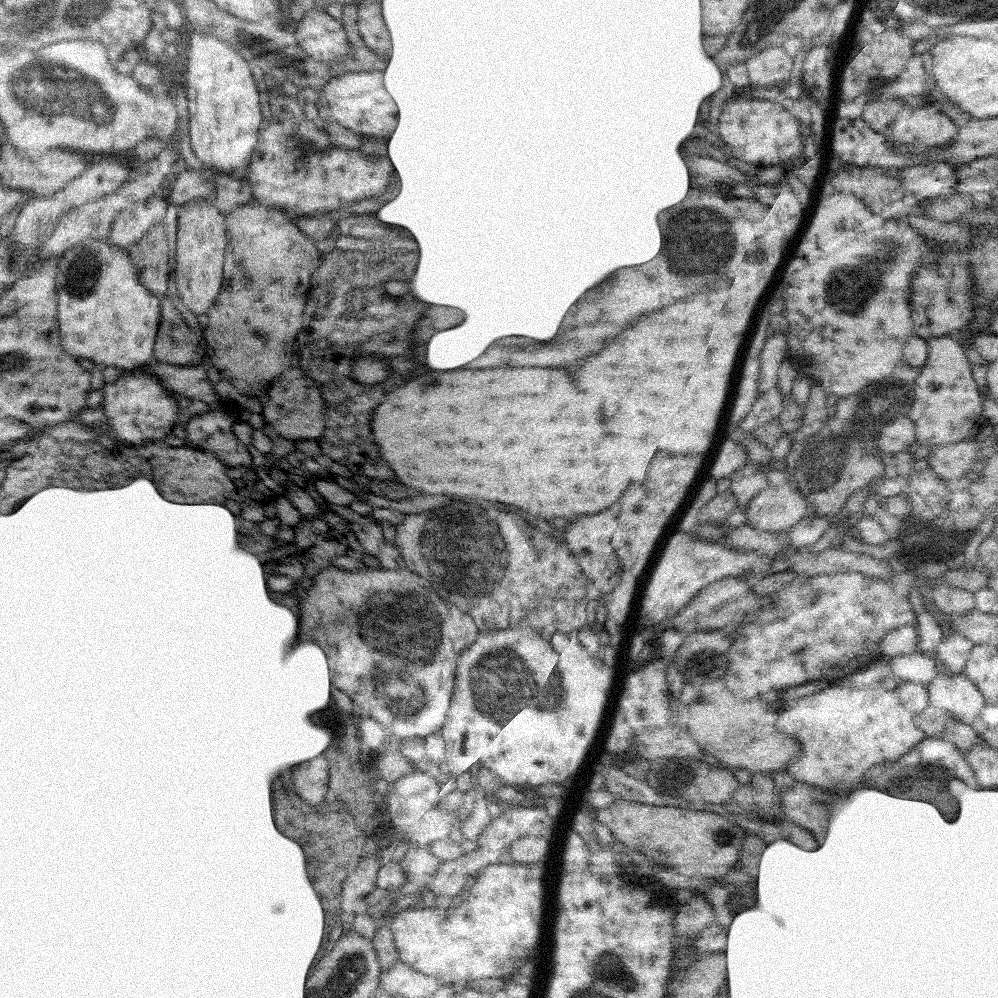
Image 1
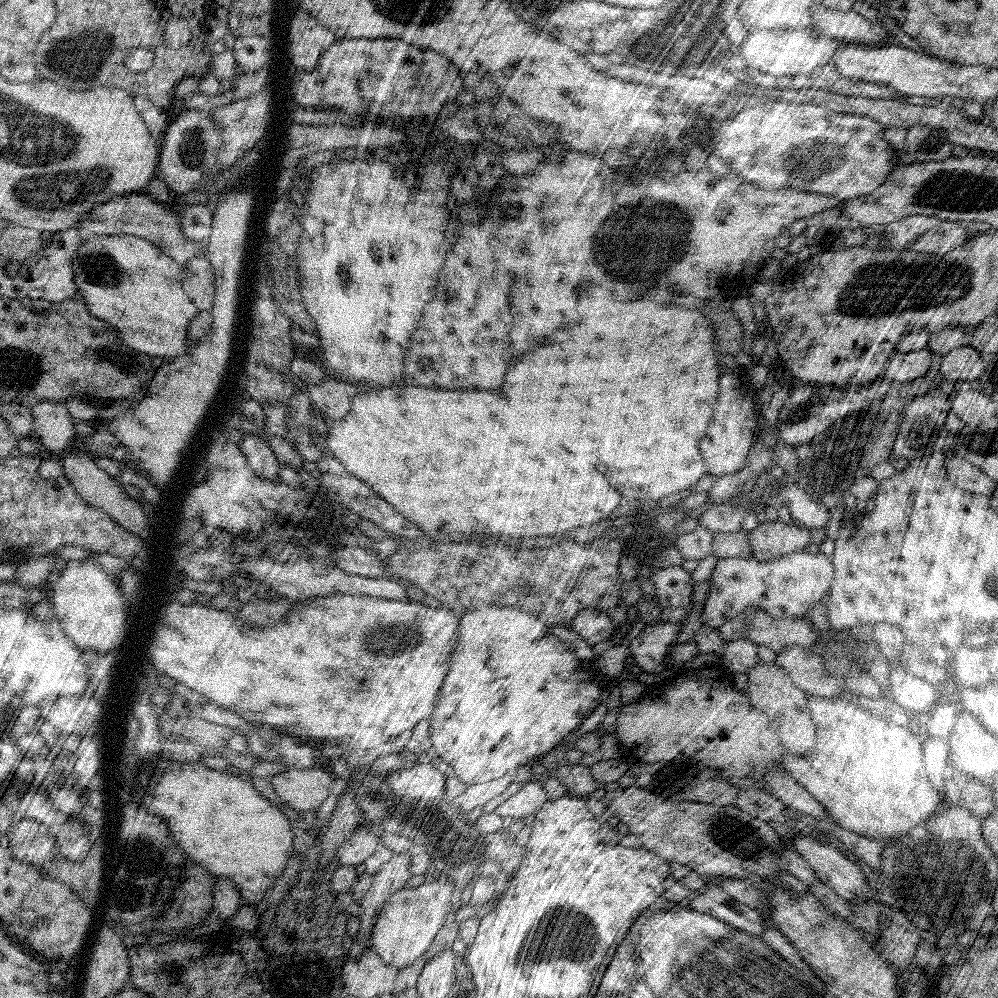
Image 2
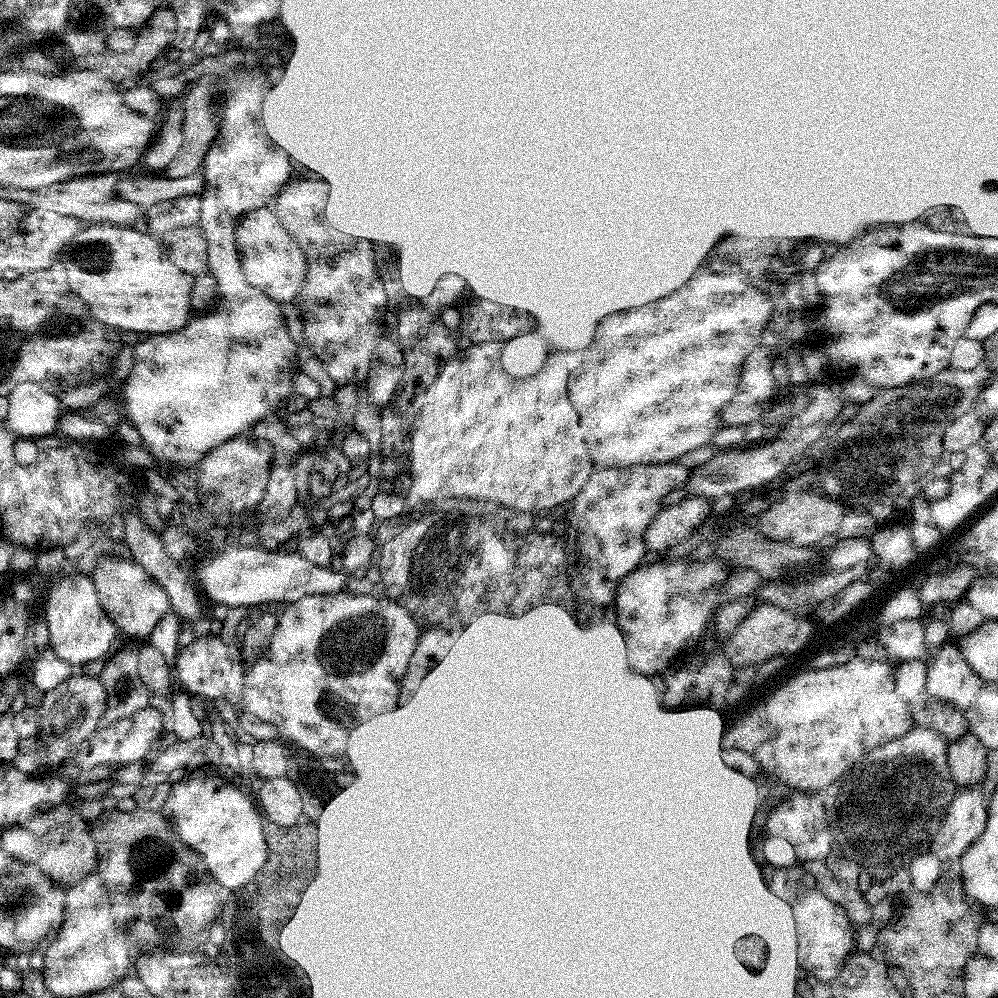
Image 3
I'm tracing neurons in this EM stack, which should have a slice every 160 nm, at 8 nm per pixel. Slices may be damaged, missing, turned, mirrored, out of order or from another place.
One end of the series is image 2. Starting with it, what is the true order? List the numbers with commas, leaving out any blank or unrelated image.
2, 3, 1

